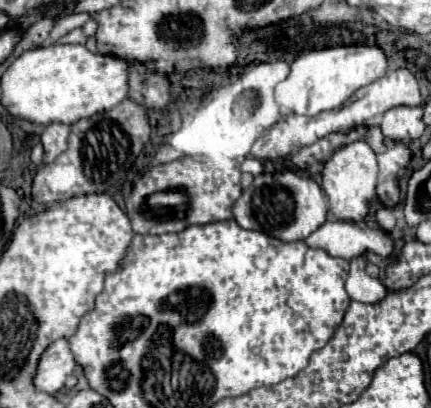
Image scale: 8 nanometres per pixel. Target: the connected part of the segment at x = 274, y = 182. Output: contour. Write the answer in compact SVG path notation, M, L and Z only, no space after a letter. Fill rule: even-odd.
M288 170L280 174L256 176L250 188L246 188L238 202L234 202L232 214L238 226L246 230L258 230L284 242L294 242L308 238L318 226L326 222L328 204L322 188L312 178L304 178Z

